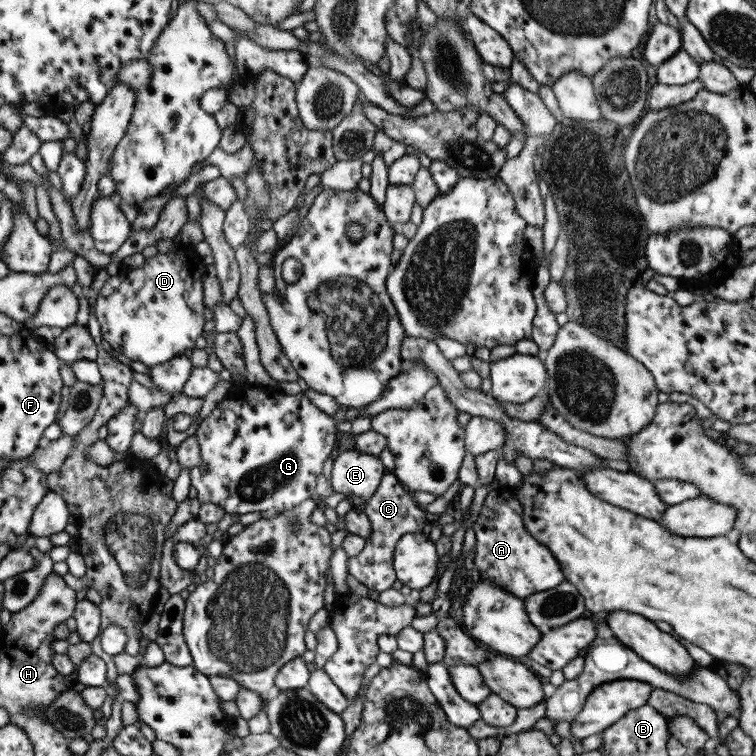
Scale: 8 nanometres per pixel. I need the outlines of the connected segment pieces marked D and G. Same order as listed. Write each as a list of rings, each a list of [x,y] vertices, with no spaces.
[[[175,241],[174,252],[167,253],[167,255],[157,252],[155,257],[145,259],[145,263],[143,263],[142,267],[137,267],[137,269],[132,269],[130,267],[122,268],[115,275],[108,276],[103,282],[95,297],[94,315],[99,323],[102,339],[105,340],[114,351],[123,354],[123,356],[126,356],[131,361],[137,360],[137,362],[141,362],[141,364],[144,364],[147,367],[161,364],[174,355],[181,355],[185,350],[194,348],[193,342],[195,342],[197,336],[201,336],[203,324],[205,322],[202,315],[203,307],[205,307],[203,304],[203,273],[207,272],[207,268],[203,265],[201,256],[194,251],[193,247],[194,245],[182,246]]]
[[[247,388],[245,390],[229,389],[225,398],[218,402],[215,408],[198,423],[198,430],[195,432],[199,445],[199,457],[205,463],[205,470],[200,470],[199,467],[188,470],[190,486],[196,490],[197,501],[199,501],[199,504],[211,503],[218,505],[226,514],[236,516],[247,514],[248,512],[260,512],[261,514],[265,511],[268,513],[279,513],[297,507],[315,493],[315,478],[322,472],[322,466],[325,460],[327,460],[327,457],[333,457],[335,453],[337,433],[335,423],[336,421],[332,419],[332,416],[327,416],[318,408],[315,408],[301,392],[289,396],[288,394],[283,394],[281,391],[273,392],[273,390],[255,390],[255,388],[251,388],[249,402],[247,402]]]

